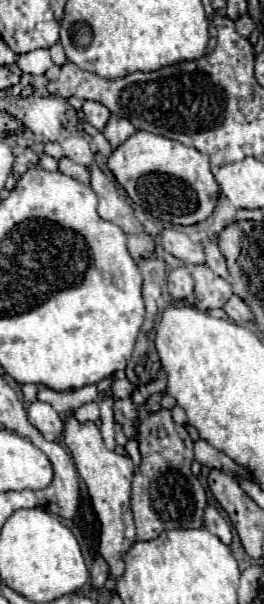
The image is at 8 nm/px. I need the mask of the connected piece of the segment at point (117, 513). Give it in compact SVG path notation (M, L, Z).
M69 414L69 420L65 424L65 442L73 454L75 466L79 470L79 476L87 484L87 492L91 496L93 508L101 522L101 536L99 536L99 554L109 564L109 576L121 578L125 572L123 554L137 542L133 514L131 514L131 478L133 478L133 462L127 456L119 456L115 452L109 452L103 444L99 428L89 422L81 424L73 414Z

